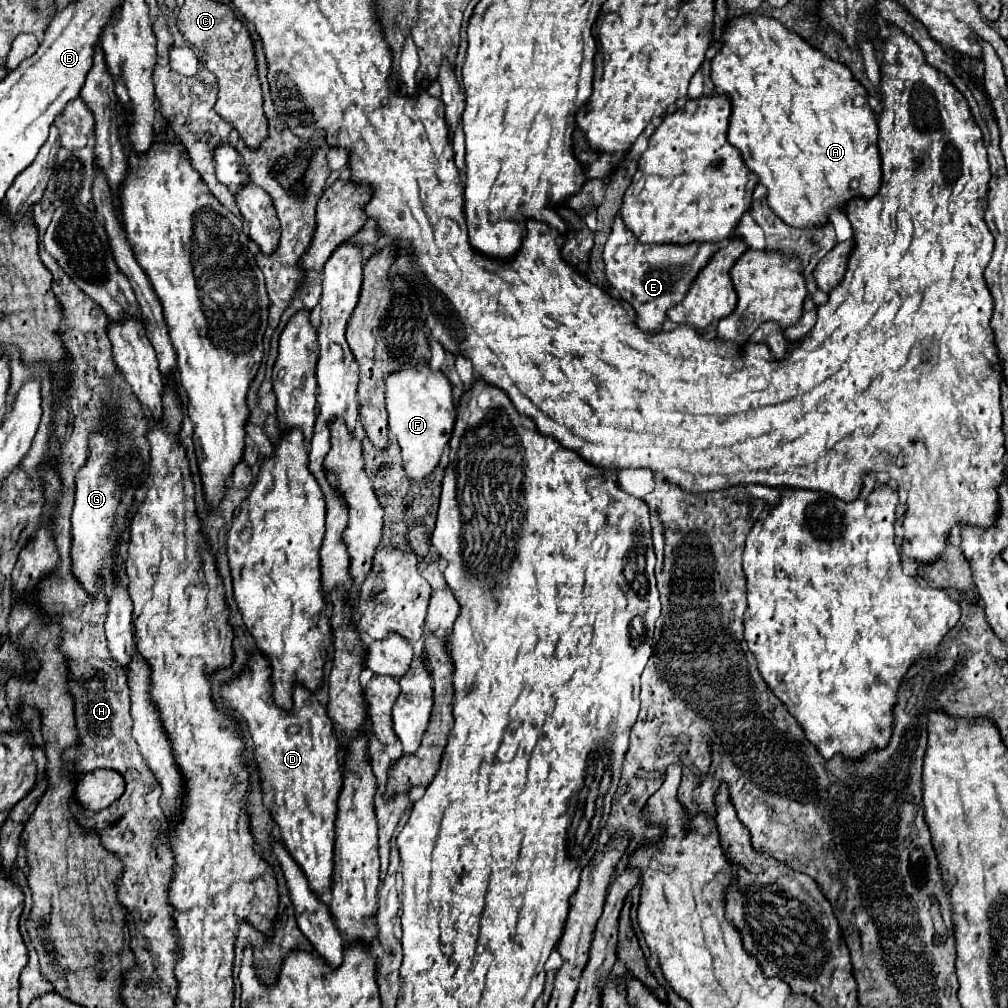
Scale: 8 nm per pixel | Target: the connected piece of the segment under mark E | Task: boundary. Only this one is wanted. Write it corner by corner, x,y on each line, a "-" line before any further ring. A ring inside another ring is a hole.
617,215
613,233
605,245
603,261
605,261
605,275
613,289
619,291
623,301
629,301
635,309
635,323
643,331
659,331
667,309
681,303
685,293
689,291
691,283
697,279
699,271
707,265
707,261
715,255
721,247
717,245
647,245
641,243
629,229
623,225
623,219

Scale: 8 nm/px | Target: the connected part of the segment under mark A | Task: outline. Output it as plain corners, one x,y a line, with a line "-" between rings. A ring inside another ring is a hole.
751,13
751,15
743,15
743,17
733,17
725,25
723,33
725,33
723,35
723,47
711,61
711,79
715,83
715,89
725,93
731,99
731,105
733,105
727,139
733,147
737,147
741,151
741,157
743,157
745,165
753,173
757,173
759,183
763,187
767,187
767,203
775,211
775,215
783,223
787,223
791,227
797,227
797,229
823,227
823,225
829,223
829,211
831,209
843,209
855,197
863,197
863,199
871,199
871,195
875,197
875,193
879,191
879,185
881,185
881,159
879,159
879,147
877,147
877,119
875,119
875,113
869,107
869,97
867,97
865,87
859,81
853,81
851,71
845,65
841,65
837,61
831,61
821,51
813,49
807,41
803,41
793,31
783,29
783,25
779,21
763,17
763,15
753,15

